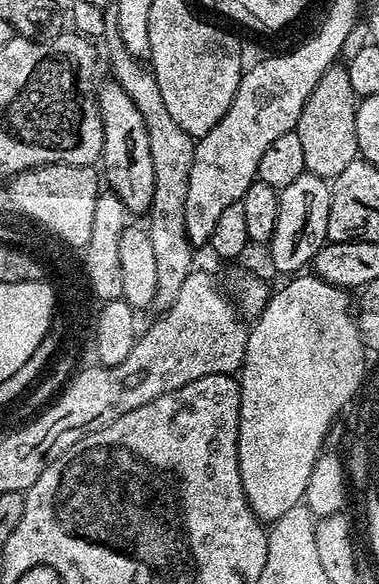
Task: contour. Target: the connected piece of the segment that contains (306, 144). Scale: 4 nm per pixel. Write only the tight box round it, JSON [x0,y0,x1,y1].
[296,66,359,181]

